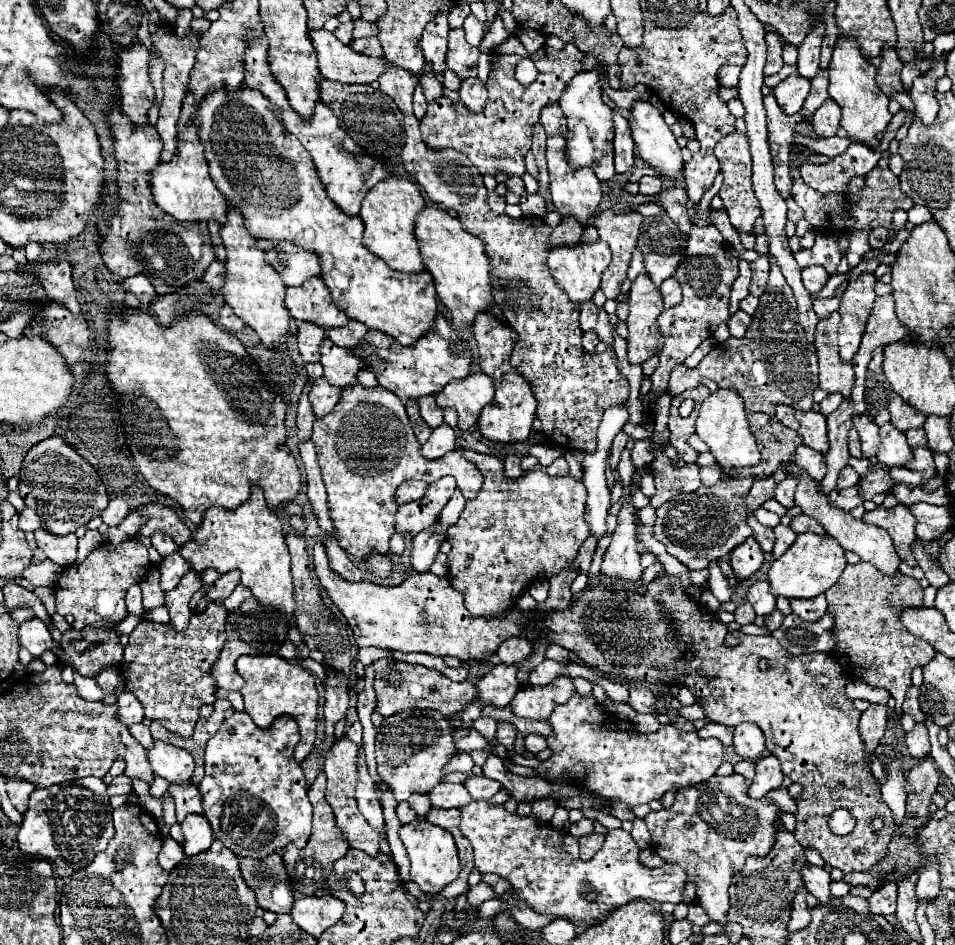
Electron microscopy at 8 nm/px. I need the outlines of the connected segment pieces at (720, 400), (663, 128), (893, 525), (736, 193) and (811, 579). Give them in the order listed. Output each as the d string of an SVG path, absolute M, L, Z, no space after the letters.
M718 389L716 393L710 393L704 399L696 419L696 435L710 447L710 453L714 455L716 463L724 469L754 467L760 463L760 451L756 447L754 435L750 433L742 397L732 389Z
M636 101L632 107L630 129L638 155L664 177L676 181L684 171L682 149L664 117L648 101Z
M896 505L892 509L878 507L874 511L866 511L862 521L886 529L894 541L900 559L910 567L916 567L916 559L912 557L912 545L916 543L916 519L910 509L904 509L902 505Z
M730 133L728 137L720 139L720 143L714 149L718 161L720 161L720 171L724 175L724 185L720 189L720 197L724 201L724 207L730 215L732 225L740 231L740 233L752 233L754 231L754 223L760 217L760 207L758 201L754 197L754 189L752 189L752 159L750 159L750 151L746 149L746 137L742 133Z
M802 533L794 541L794 545L772 563L772 567L768 571L770 591L774 597L810 599L810 597L816 597L824 591L828 591L838 581L844 567L846 567L846 557L844 557L844 549L840 547L838 541L834 541L828 535L820 537L820 535L812 535L812 533Z

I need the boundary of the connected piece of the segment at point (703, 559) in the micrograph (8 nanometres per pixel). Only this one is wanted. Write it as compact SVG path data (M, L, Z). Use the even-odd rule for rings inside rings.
M724 475L712 487L698 487L692 493L672 497L656 509L654 537L666 545L666 551L690 571L706 569L710 561L726 557L736 545L752 535L746 523L746 495L756 477Z

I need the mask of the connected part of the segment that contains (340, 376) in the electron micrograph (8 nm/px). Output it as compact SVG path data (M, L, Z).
M326 339L320 345L320 363L324 367L324 377L344 389L350 385L358 385L358 371L362 369L360 359L352 355L350 349L334 345L330 339Z

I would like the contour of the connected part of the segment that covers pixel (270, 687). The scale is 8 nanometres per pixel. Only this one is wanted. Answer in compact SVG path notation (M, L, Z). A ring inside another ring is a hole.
M242 655L236 661L236 671L244 679L244 687L240 689L244 697L244 711L252 717L252 721L266 729L274 723L278 715L292 715L300 727L300 741L296 745L296 761L300 763L312 749L316 739L316 723L318 723L318 689L314 677L302 669L300 665L280 657L280 655Z

